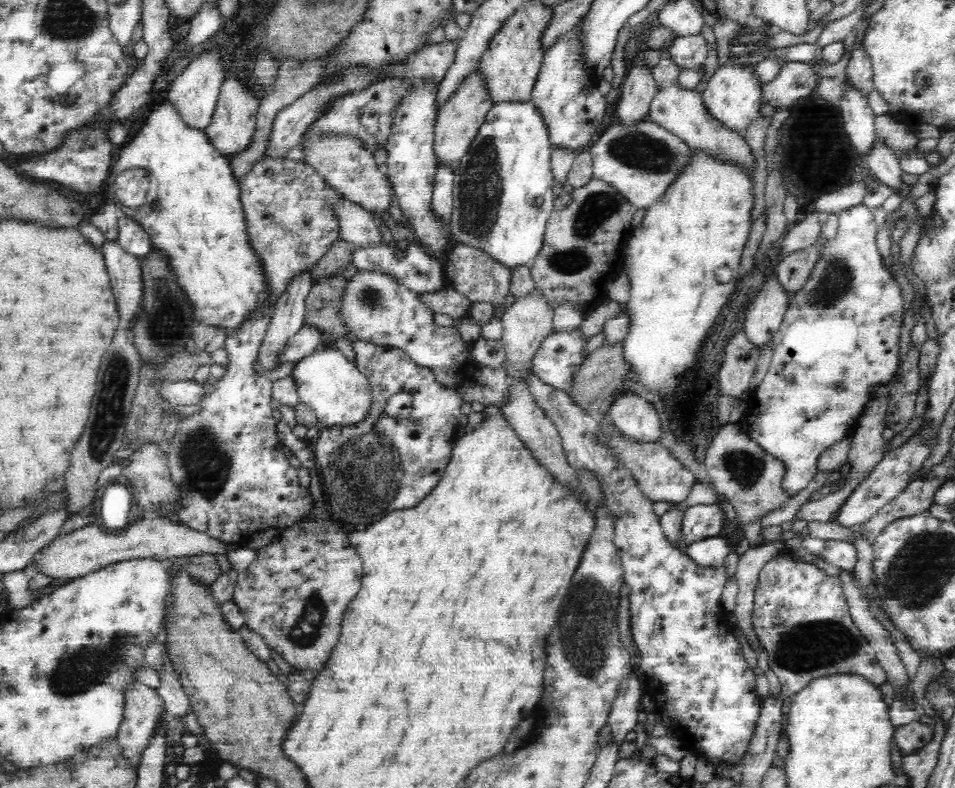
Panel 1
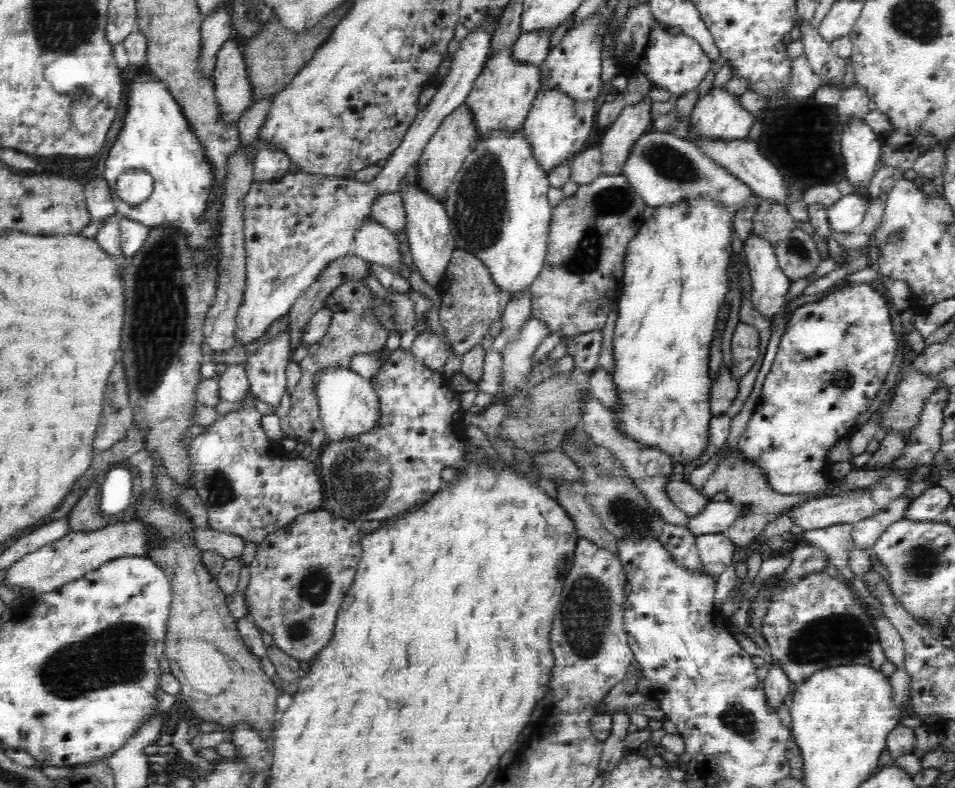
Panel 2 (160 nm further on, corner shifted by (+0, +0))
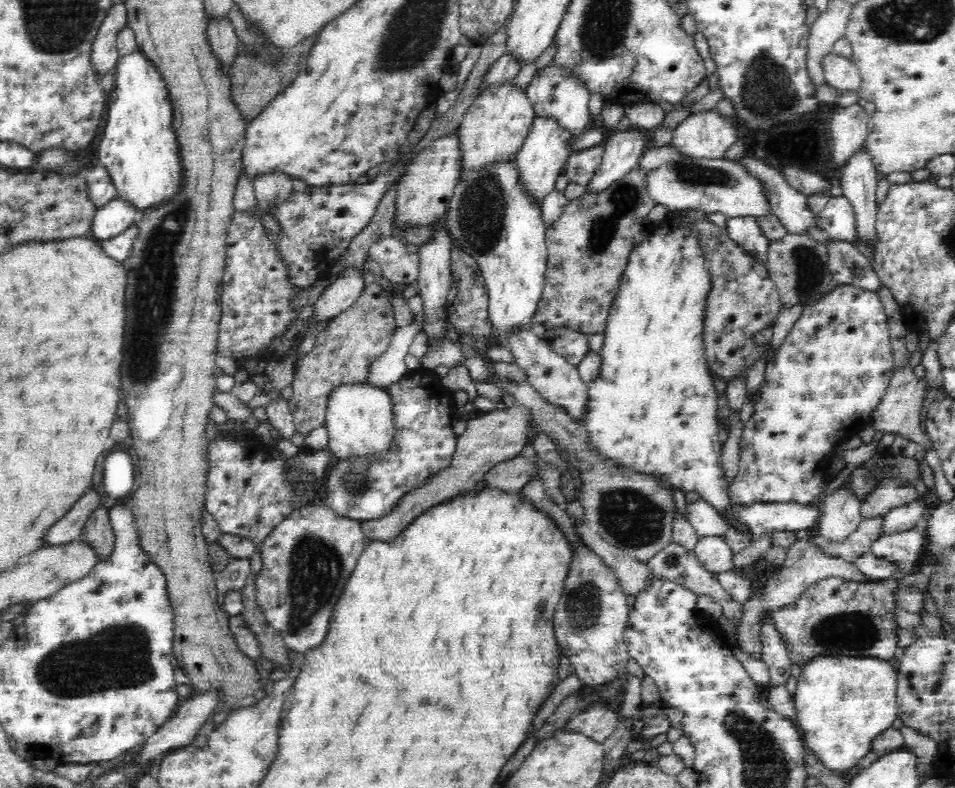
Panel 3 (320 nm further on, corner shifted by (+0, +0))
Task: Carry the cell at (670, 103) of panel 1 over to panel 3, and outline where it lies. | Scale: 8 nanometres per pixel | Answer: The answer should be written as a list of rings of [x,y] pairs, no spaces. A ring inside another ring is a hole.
[[[748,154],[735,162],[759,182],[770,212],[779,218],[787,233],[806,234],[816,227],[816,214],[808,211],[808,197],[795,190],[777,168]]]

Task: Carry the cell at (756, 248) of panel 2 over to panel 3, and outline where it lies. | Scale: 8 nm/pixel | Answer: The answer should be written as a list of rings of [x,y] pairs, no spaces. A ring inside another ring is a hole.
[[[754,217],[726,218],[728,237],[754,261],[767,266],[768,246],[771,241],[764,236]]]

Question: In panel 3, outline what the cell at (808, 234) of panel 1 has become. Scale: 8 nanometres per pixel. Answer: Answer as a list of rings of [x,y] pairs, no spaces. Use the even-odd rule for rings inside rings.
[[[787,233],[781,240],[772,241],[768,250],[767,274],[775,284],[782,307],[802,305],[809,308],[815,302],[816,294],[822,294],[830,284],[834,284],[824,243],[813,240],[808,233]]]

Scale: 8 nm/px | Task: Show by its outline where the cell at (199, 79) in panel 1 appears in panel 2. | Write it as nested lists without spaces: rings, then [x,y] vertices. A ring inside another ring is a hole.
[[[226,5],[201,24],[200,46],[197,54],[197,74],[203,80],[213,80],[216,56],[231,34]]]

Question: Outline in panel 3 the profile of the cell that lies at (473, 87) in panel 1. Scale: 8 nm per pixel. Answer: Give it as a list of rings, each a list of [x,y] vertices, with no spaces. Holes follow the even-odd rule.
[[[459,129],[440,135],[428,143],[421,153],[418,153],[408,165],[406,174],[398,181],[396,188],[395,211],[401,226],[432,226],[436,221],[442,221],[448,210],[456,183],[462,172],[462,151],[460,151]]]

